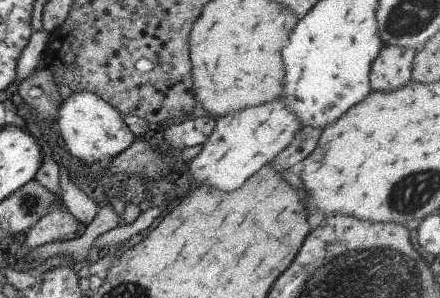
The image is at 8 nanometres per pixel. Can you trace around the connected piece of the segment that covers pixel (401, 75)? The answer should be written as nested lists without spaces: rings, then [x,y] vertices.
[[[382,45],[370,64],[368,72],[370,90],[390,92],[396,90],[398,86],[404,86],[410,80],[410,62],[412,50]]]

